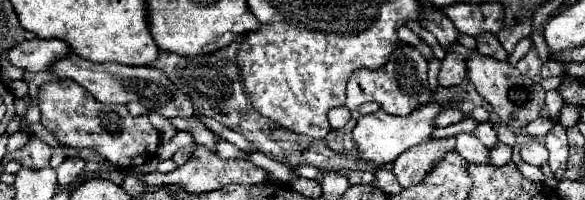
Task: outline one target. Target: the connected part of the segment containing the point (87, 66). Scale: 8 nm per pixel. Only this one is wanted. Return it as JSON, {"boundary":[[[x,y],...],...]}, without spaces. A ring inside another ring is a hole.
{"boundary":[[[78,54],[66,56],[64,60],[58,60],[52,66],[52,72],[58,78],[72,78],[74,82],[78,82],[82,88],[86,88],[88,92],[92,92],[92,96],[104,104],[128,104],[128,102],[140,102],[144,104],[148,110],[154,110],[166,118],[174,118],[174,116],[182,116],[182,118],[190,118],[194,112],[192,100],[188,96],[184,96],[170,80],[168,76],[164,76],[164,72],[160,72],[158,68],[152,66],[124,66],[124,64],[114,64],[114,62],[104,62],[104,64],[94,64]]]}

